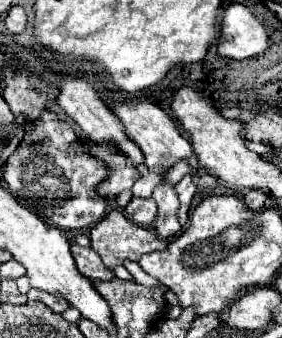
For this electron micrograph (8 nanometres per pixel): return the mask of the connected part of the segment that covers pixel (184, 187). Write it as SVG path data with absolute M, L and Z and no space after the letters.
M185 174L183 178L181 178L181 182L179 184L175 184L175 190L177 190L177 196L179 196L179 200L181 200L181 208L179 208L179 220L181 220L181 224L185 226L187 224L187 212L189 212L189 206L191 206L191 198L193 198L193 194L195 194L195 190L197 190L197 186L195 186L195 182L191 180L191 174Z

